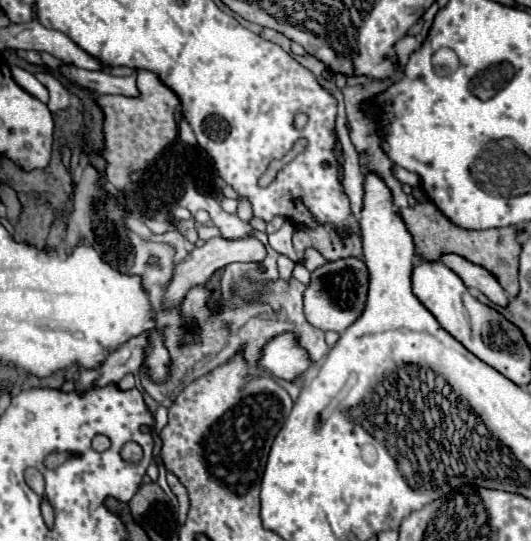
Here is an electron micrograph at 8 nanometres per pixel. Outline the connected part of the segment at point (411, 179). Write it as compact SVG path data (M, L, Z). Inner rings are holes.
M397 165L393 168L393 172L395 173L395 177L397 177L397 179L399 179L399 181L401 181L403 184L416 187L421 182L419 175L409 172Z

